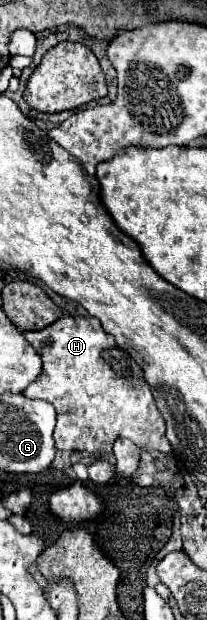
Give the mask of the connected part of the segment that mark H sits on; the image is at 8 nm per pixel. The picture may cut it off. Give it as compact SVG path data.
M63 316L63 318L59 318L57 322L53 322L51 326L47 326L47 328L43 328L43 330L27 330L27 332L23 332L23 336L27 338L27 342L39 352L39 356L43 358L43 372L41 372L41 376L37 378L37 380L33 380L25 390L23 390L23 396L27 396L27 398L43 398L43 400L47 400L47 402L51 402L53 406L55 406L55 410L57 410L57 426L55 426L55 446L59 448L59 450L79 450L79 452L111 452L111 446L113 446L113 442L117 440L117 438L129 438L131 442L135 442L139 448L143 448L143 450L159 450L159 452L171 452L171 444L169 444L169 440L165 438L165 420L163 420L163 416L159 414L159 410L157 410L157 406L155 406L155 402L153 402L153 396L151 396L151 388L149 388L149 384L145 384L145 380L141 378L141 368L137 366L137 362L129 356L129 352L125 352L123 348L119 348L117 344L115 344L115 338L113 336L109 336L103 328L101 328L101 322L97 320L97 318L93 318L93 316L77 316L77 318L73 318L73 316Z

